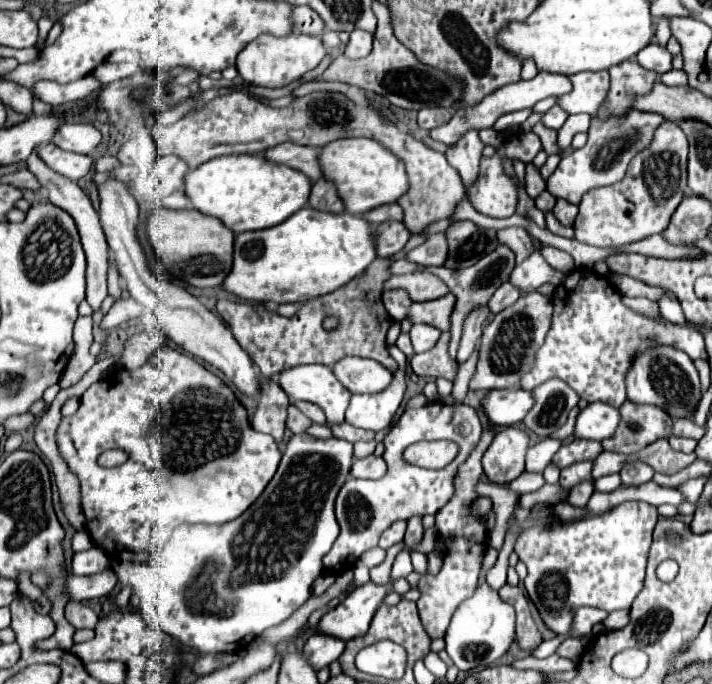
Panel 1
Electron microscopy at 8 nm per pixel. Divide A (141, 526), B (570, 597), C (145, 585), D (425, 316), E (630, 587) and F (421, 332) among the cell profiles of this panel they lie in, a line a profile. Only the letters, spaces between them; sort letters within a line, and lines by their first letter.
A
B E
C
D
F

